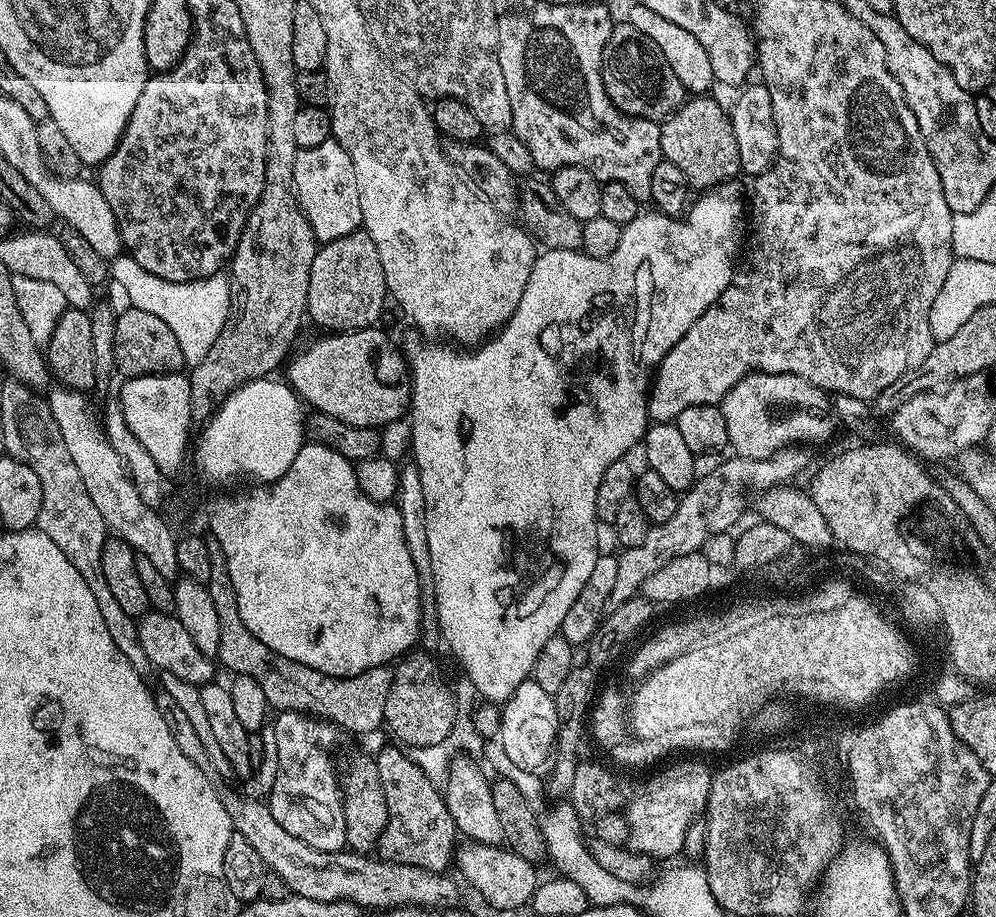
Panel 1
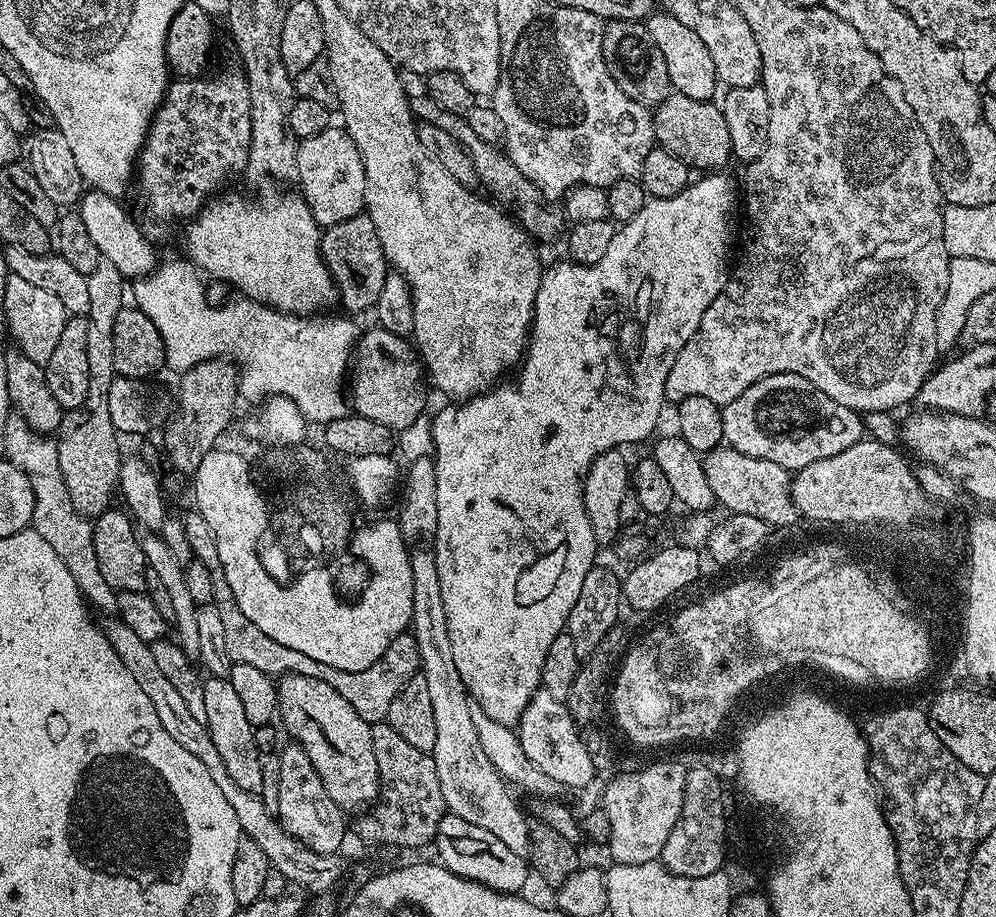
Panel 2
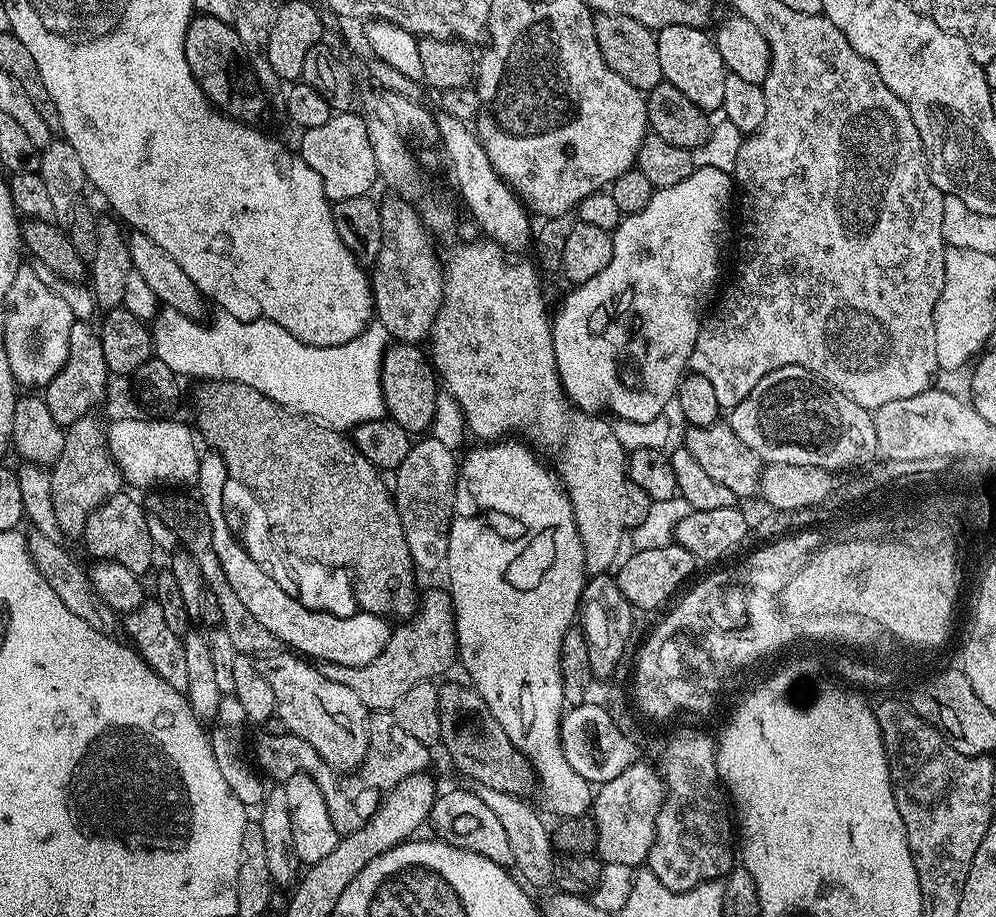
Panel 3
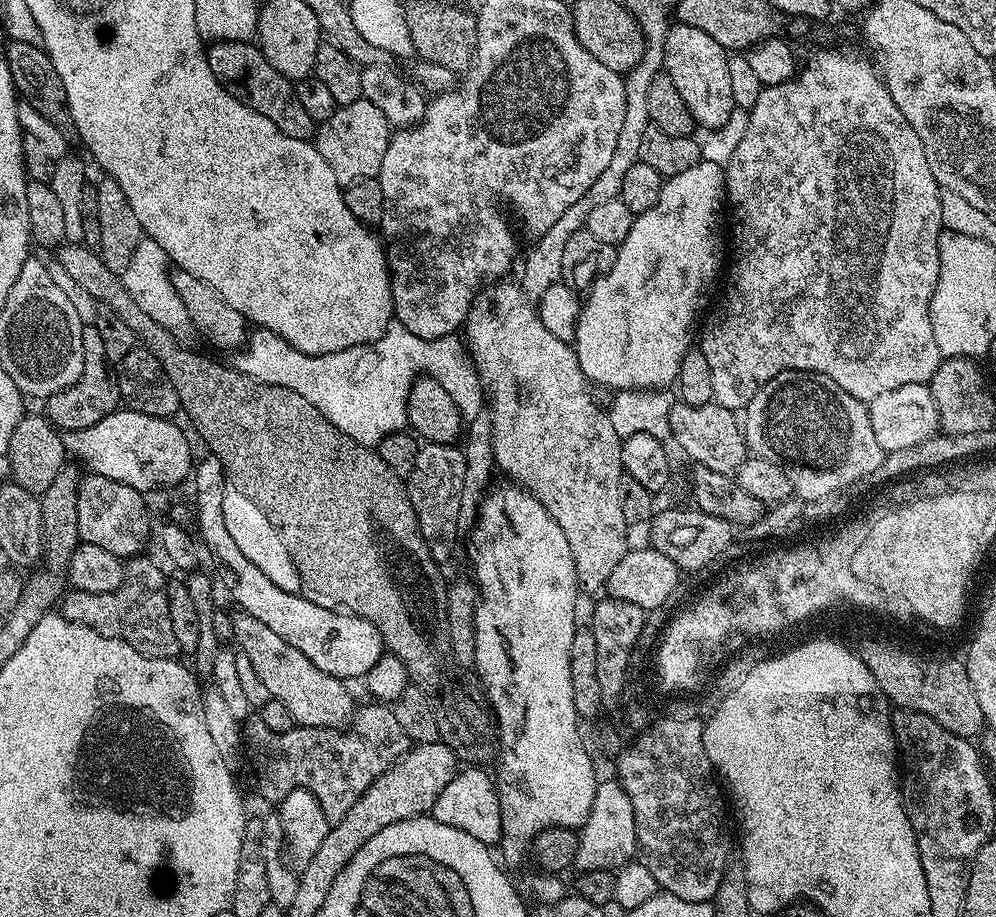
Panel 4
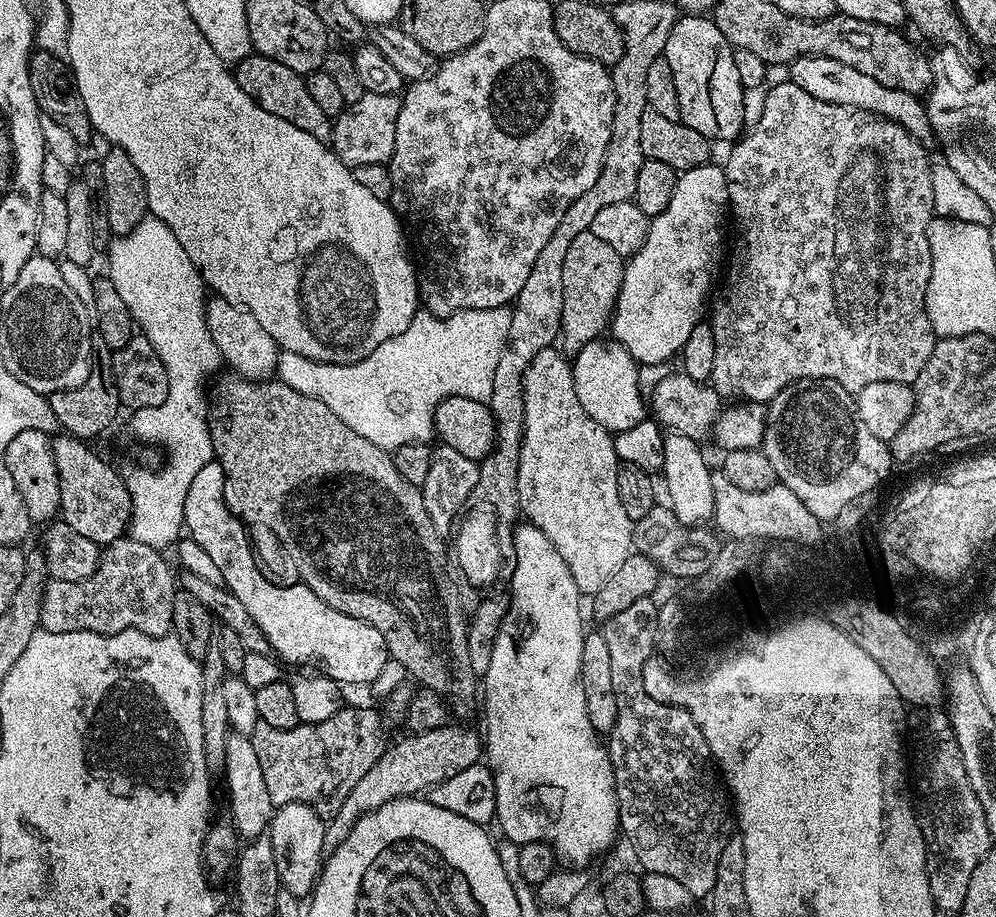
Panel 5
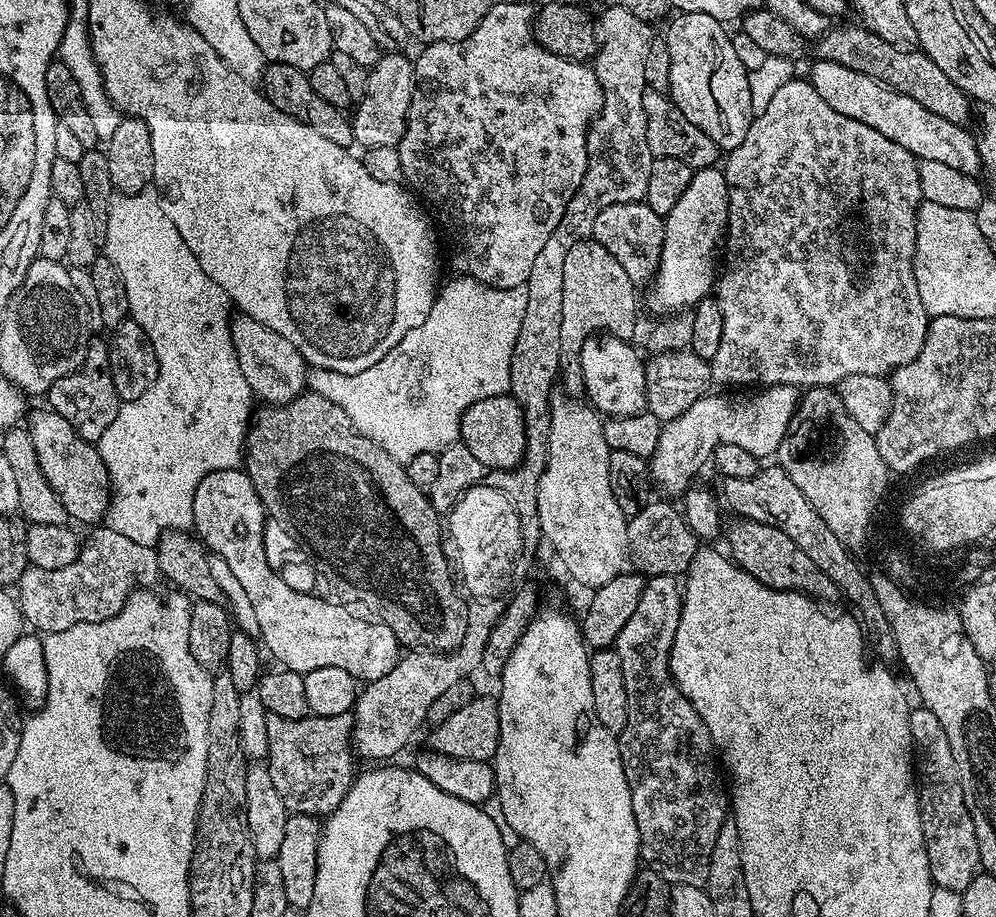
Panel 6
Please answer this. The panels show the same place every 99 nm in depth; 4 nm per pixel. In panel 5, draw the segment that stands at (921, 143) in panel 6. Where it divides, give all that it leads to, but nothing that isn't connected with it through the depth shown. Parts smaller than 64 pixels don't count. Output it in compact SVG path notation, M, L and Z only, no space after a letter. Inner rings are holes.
M799 56L787 65L786 72L788 72L787 79L791 84L802 86L802 90L806 90L806 94L810 94L822 102L850 106L875 116L881 116L884 120L892 120L898 126L906 129L914 139L921 142L933 139L928 113L920 96L912 96L906 90L894 90L890 86L882 86L882 82L874 82L874 78L869 78L868 75L853 70L835 58L825 56Z

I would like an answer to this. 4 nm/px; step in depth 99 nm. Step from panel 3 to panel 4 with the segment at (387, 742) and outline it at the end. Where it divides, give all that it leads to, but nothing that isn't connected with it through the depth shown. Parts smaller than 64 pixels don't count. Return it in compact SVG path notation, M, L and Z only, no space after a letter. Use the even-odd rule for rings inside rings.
M384 702L368 703L372 704L355 709L350 723L343 730L294 726L285 732L275 732L270 730L270 726L266 726L266 722L262 722L259 714L249 715L242 724L242 744L246 752L248 748L248 756L252 759L252 768L256 771L256 784L260 787L261 798L276 806L286 798L286 794L290 794L290 790L310 790L310 794L318 798L322 814L326 814L329 825L338 823L346 814L346 810L350 810L356 797L367 790L395 760L405 756L410 747L406 730L402 730L398 718L394 718L391 707Z

